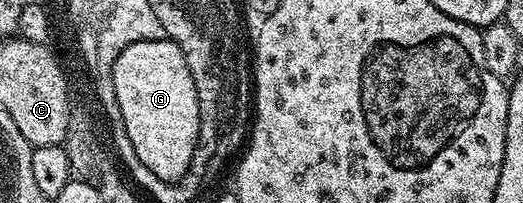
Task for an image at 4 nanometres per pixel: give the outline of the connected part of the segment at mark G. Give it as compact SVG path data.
M166 37L129 44L113 64L113 102L138 159L154 176L176 183L185 176L198 140L197 90L181 48Z

